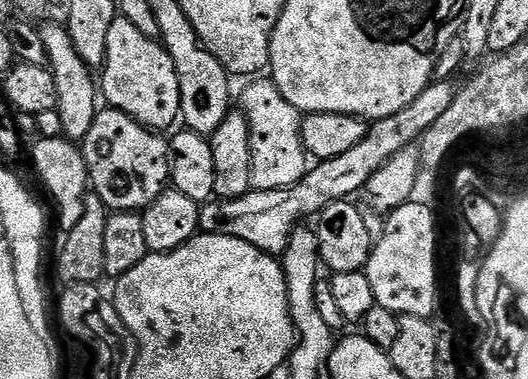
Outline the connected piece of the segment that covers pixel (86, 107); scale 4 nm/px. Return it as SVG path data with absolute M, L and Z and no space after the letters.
M61 23L41 25L40 31L47 51L48 69L56 82L56 108L60 116L61 135L73 142L80 142L92 130L92 122L100 110L100 88L95 73L76 54L70 33Z

